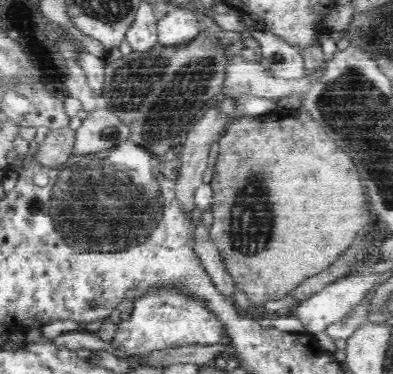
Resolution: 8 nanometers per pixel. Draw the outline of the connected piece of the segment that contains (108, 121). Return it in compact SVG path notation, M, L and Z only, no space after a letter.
M105 107L88 113L82 126L76 130L73 154L86 155L94 151L104 151L128 142L130 127L122 123L116 114Z

